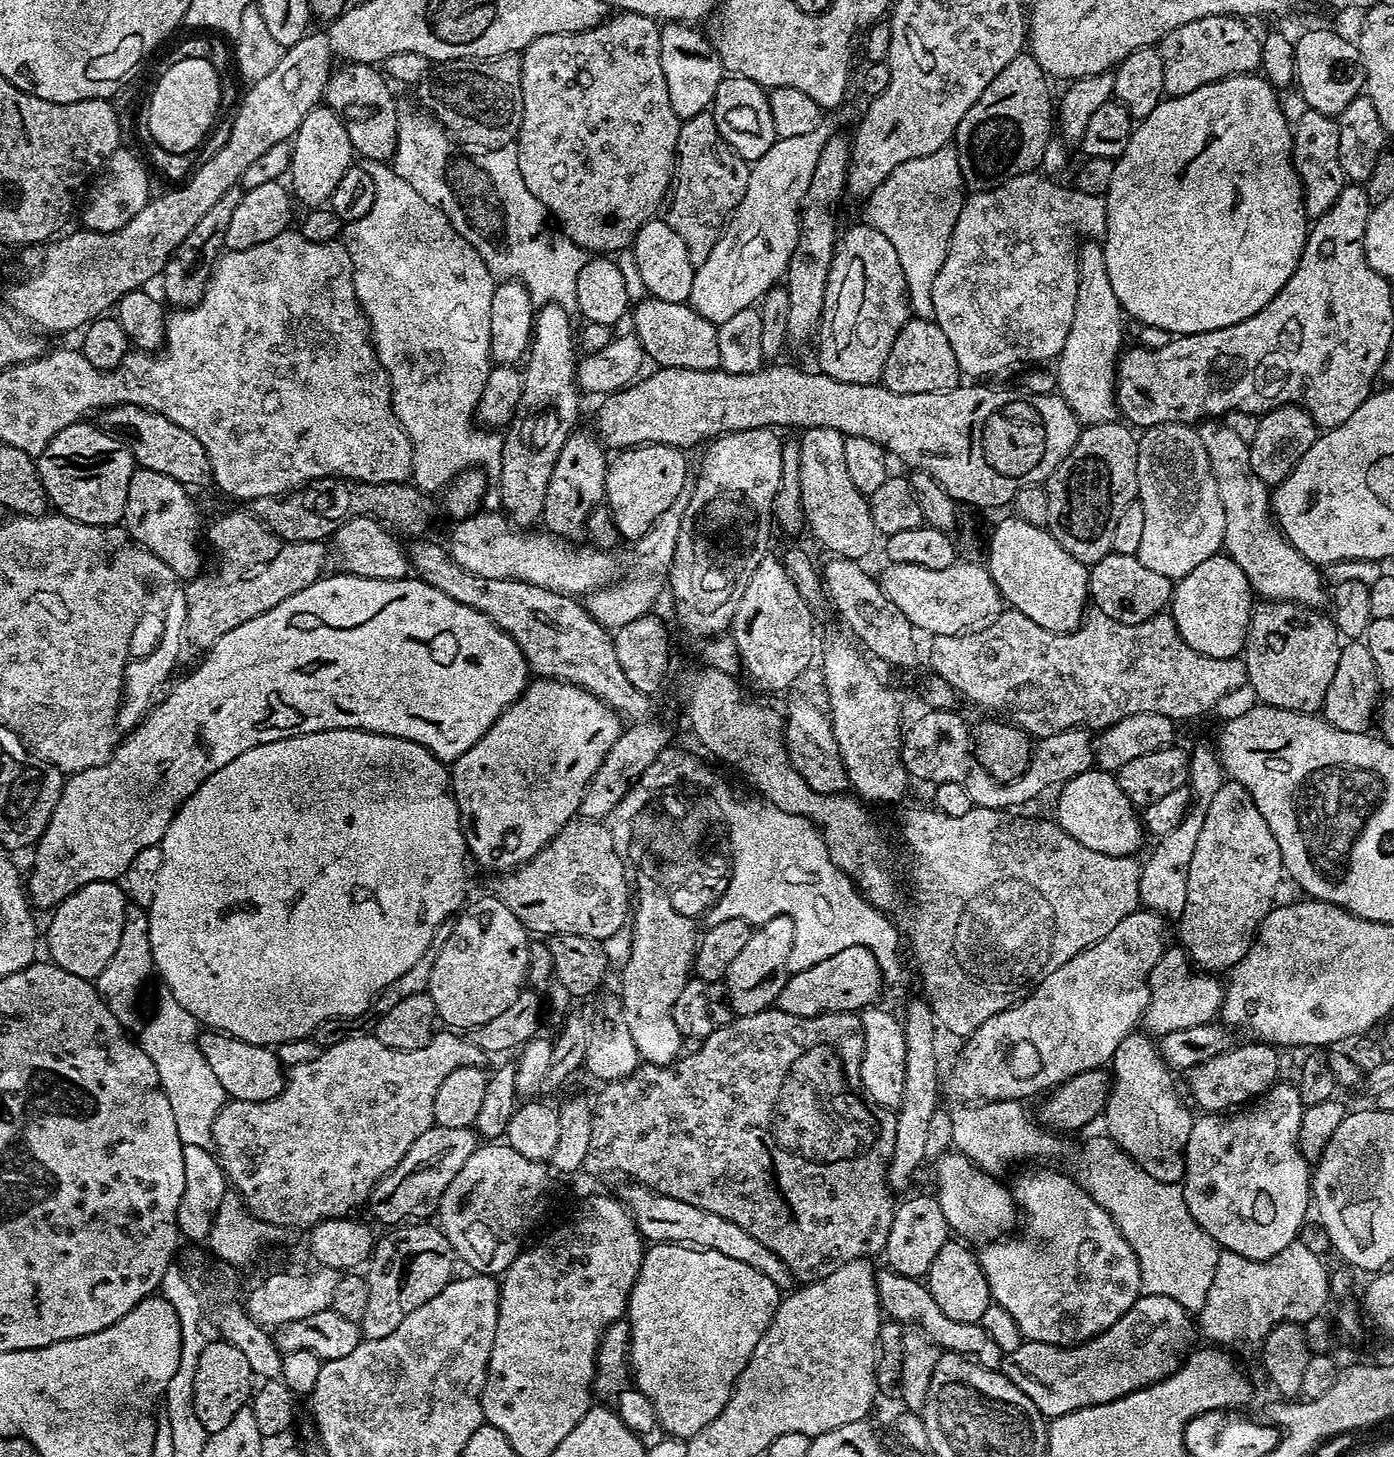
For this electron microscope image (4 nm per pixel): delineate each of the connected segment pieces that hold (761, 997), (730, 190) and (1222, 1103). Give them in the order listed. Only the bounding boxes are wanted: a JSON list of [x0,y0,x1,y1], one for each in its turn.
[[723,916,794,1016],[666,111,749,264],[1186,1042,1280,1114]]

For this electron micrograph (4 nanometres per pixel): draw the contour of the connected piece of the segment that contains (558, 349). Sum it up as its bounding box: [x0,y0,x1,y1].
[498,304,582,530]

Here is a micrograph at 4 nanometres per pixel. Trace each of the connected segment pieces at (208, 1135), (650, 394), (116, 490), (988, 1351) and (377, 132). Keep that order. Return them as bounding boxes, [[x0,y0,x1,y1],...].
[[138,990,226,1148],[596,363,1082,508],[35,423,138,528],[876,1270,1006,1369],[323,62,400,162]]

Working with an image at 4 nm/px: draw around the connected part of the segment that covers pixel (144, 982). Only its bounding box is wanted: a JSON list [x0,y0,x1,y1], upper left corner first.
[94,906,154,1030]

